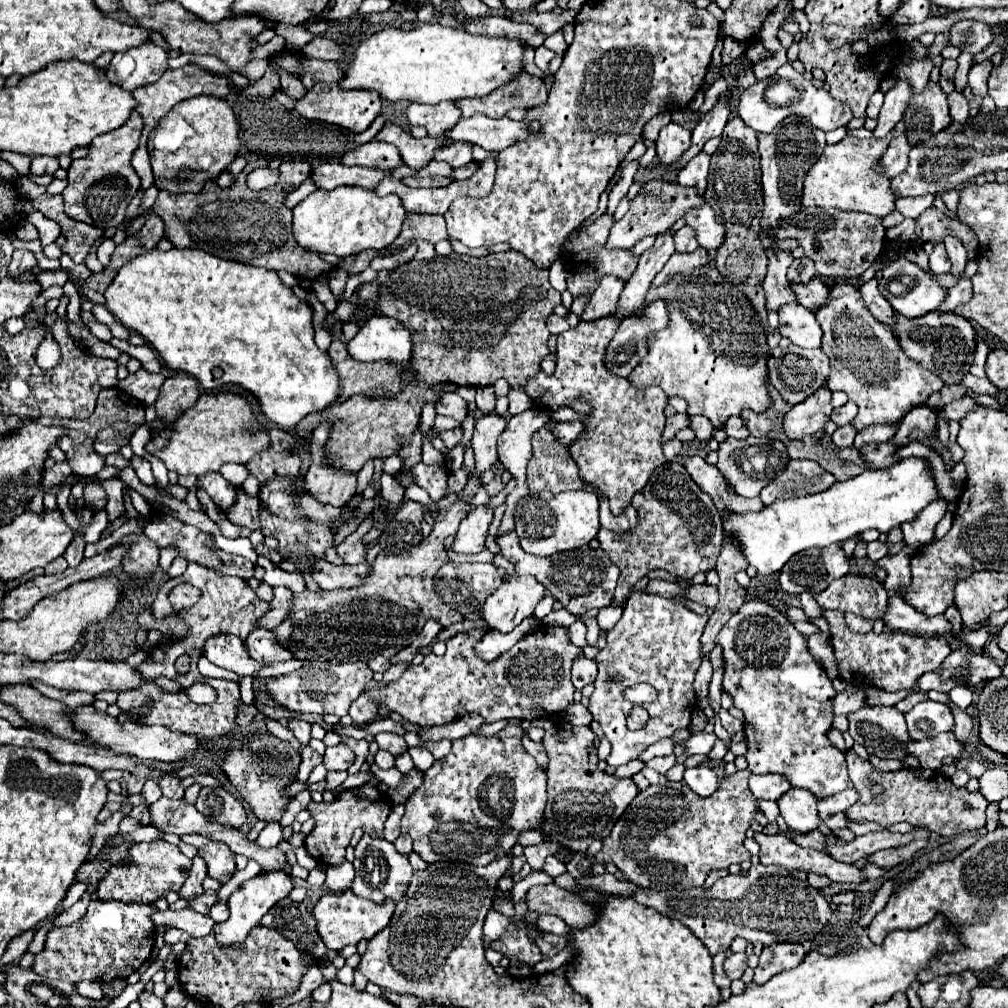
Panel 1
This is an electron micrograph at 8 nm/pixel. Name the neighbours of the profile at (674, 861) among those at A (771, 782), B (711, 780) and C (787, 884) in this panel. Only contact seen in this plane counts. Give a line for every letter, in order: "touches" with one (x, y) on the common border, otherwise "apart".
A: touches (749, 789)
B: touches (697, 793)
C: touches (671, 890)

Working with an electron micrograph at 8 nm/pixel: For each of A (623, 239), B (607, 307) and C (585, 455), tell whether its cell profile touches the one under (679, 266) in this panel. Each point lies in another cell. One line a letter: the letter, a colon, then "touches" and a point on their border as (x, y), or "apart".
A: apart
B: apart
C: touches (662, 268)

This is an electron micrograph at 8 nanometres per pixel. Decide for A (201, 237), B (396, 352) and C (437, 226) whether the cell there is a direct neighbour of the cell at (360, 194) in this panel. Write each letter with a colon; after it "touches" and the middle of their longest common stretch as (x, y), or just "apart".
A: touches (296, 240)
B: apart
C: touches (399, 233)

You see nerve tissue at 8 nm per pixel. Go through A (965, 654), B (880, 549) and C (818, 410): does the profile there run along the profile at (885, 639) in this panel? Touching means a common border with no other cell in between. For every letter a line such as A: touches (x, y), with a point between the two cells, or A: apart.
A: touches (933, 669)
B: apart
C: apart

